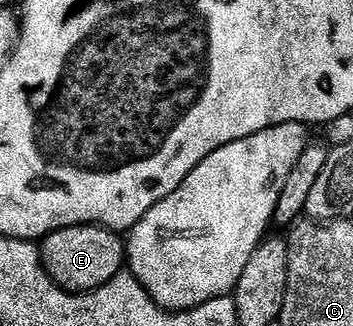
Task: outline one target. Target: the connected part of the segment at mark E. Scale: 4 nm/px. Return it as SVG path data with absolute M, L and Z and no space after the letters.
M78 224L72 228L59 228L50 232L41 241L43 269L51 275L51 280L65 292L86 294L105 286L125 268L125 244L109 228L97 224Z

